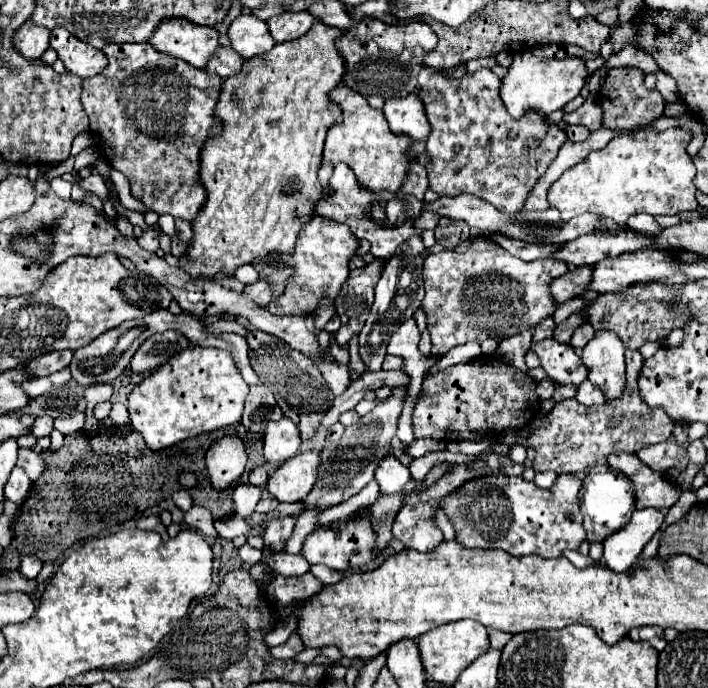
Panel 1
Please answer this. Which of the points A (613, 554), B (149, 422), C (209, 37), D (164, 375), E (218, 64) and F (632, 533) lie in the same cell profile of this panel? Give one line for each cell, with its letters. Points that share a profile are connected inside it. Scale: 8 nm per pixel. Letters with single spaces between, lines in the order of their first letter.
A F
B D
C
E

